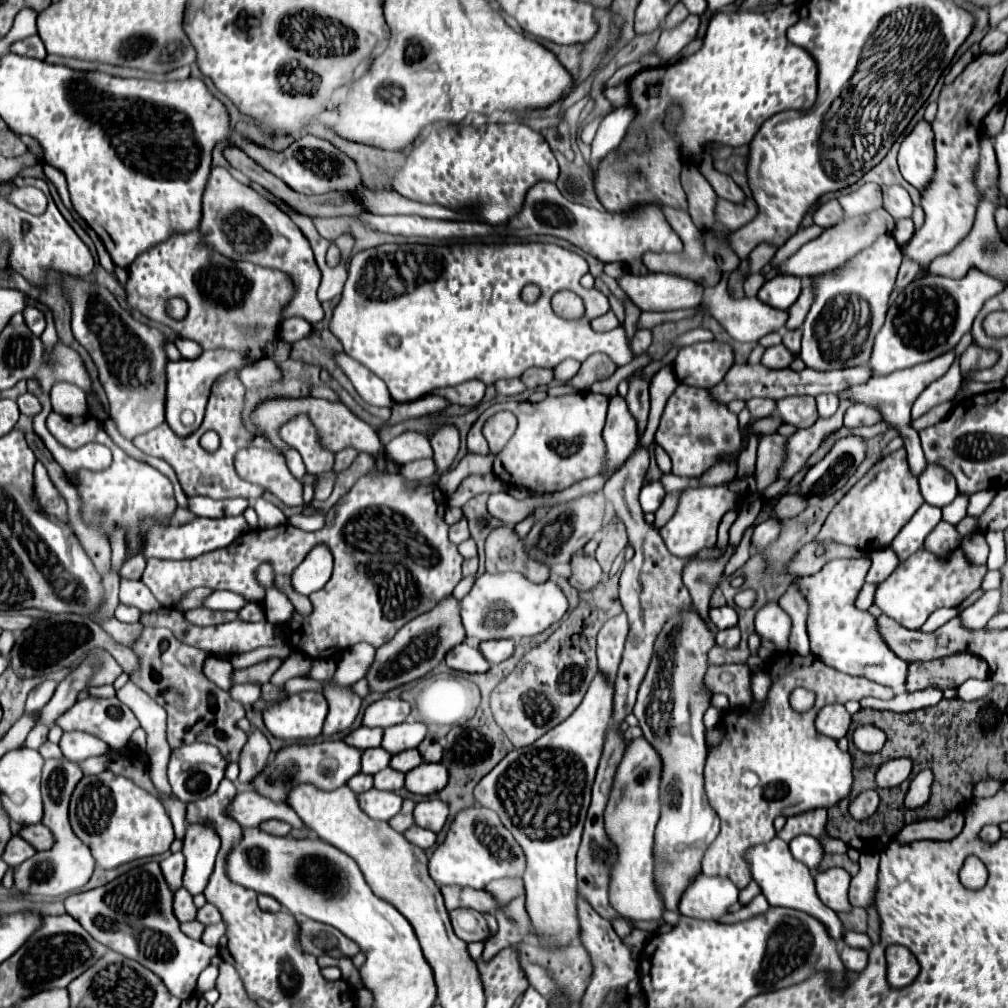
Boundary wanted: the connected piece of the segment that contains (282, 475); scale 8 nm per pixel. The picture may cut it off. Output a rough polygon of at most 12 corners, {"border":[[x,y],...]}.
{"border":[[262,448],[236,454],[240,478],[286,506],[302,504],[302,482],[284,454]]}

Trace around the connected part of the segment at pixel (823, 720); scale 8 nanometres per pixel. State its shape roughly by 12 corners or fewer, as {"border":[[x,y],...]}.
{"border":[[828,704],[816,716],[816,730],[844,738],[850,714],[842,704]]}

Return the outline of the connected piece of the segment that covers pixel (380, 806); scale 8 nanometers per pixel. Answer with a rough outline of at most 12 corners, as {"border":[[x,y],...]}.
{"border":[[370,788],[358,796],[360,808],[374,820],[398,814],[402,798]]}

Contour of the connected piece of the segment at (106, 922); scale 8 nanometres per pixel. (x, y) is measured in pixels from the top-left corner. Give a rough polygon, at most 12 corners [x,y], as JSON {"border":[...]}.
{"border":[[158,862],[70,894],[98,942],[180,1000],[216,948],[182,934]]}

